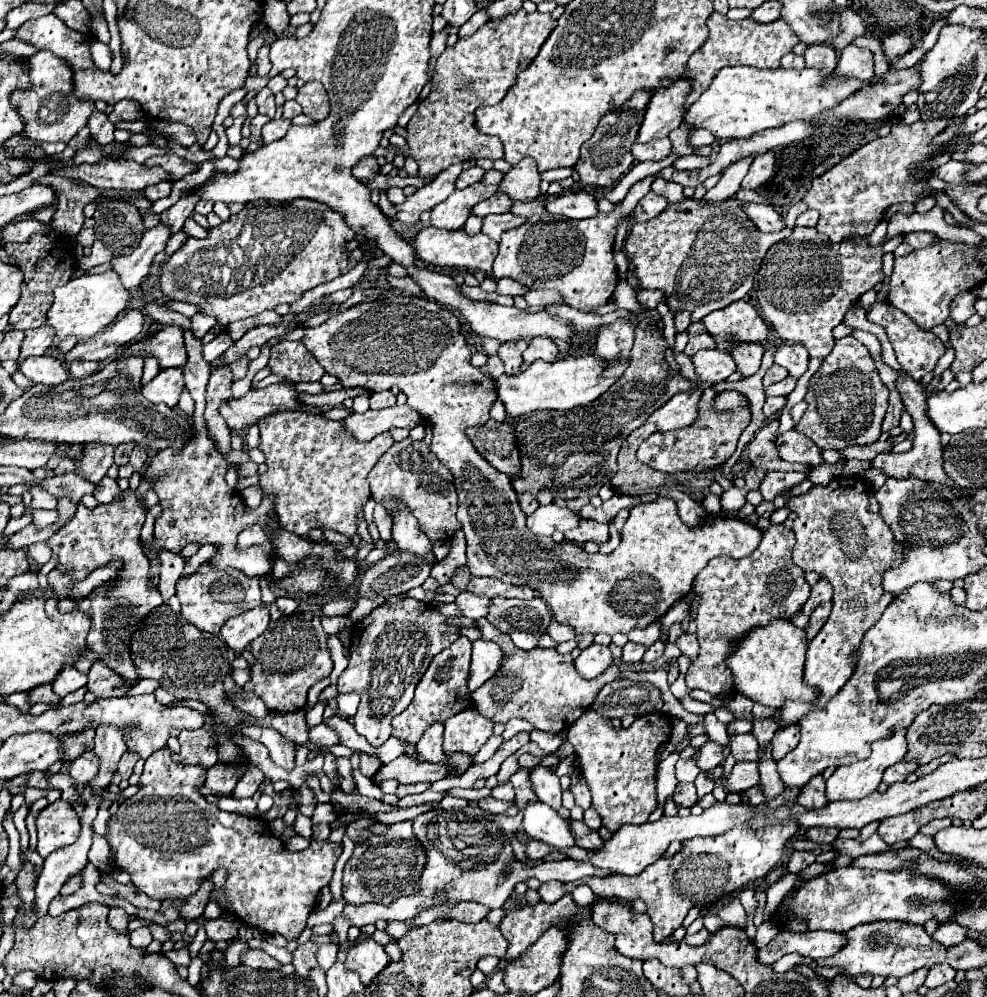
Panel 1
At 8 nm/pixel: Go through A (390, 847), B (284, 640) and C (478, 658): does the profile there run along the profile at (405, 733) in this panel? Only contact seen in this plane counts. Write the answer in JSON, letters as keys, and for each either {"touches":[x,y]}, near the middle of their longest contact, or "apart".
{"A":"apart","B":"apart","C":{"touches":[468,669]}}

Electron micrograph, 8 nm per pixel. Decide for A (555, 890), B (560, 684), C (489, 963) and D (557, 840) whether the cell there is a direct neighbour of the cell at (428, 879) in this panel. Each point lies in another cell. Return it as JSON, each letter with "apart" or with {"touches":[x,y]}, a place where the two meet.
{"A":{"touches":[560,881]},"B":"apart","C":"apart","D":{"touches":[522,820]}}

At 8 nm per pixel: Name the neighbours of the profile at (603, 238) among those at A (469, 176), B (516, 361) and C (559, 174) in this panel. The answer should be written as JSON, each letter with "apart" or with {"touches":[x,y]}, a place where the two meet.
{"A":"apart","B":"apart","C":"apart"}

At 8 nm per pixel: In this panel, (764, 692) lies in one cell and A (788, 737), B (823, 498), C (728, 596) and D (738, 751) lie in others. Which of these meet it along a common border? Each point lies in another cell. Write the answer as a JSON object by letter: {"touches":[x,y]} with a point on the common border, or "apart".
{"A":"apart","B":{"touches":[805,684]},"C":{"touches":[741,640]},"D":"apart"}

